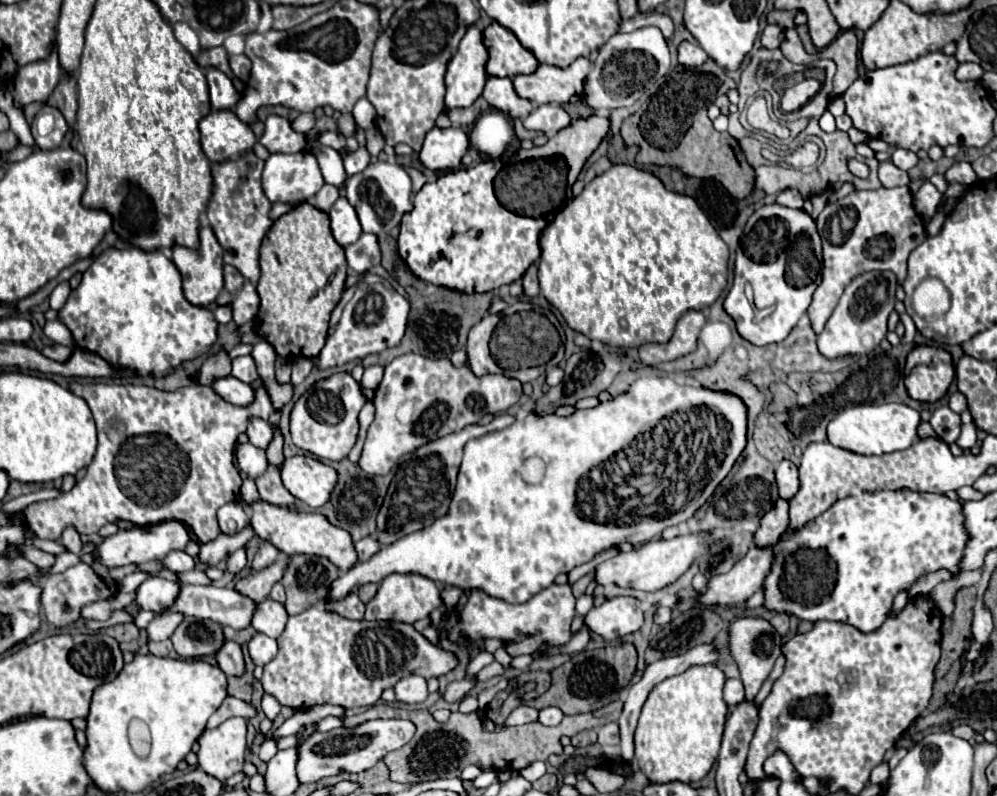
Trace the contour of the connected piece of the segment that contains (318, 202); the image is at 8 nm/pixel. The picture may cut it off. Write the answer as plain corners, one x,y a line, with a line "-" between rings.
324,184
324,188
314,196
312,204
314,204
314,208
318,208
320,212
330,212
330,208
332,208
332,204
336,202
338,196
340,196
340,194
338,194
338,188
336,188
336,186

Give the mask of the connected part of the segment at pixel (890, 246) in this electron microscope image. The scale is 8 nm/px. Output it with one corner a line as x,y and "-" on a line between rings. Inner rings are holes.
908,186
854,190
840,200
828,202
818,216
816,226
824,250
822,282
816,288
808,308
808,318
816,334
824,330
824,324
842,296
842,290
856,276
872,270
890,270
894,272
898,284
902,284
906,280
906,260
910,252
926,240
924,220
914,210

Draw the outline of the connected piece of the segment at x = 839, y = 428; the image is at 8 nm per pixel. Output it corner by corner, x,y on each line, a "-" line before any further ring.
858,404
844,408
836,414
828,424
828,440
838,448
846,448
864,456
886,454
910,448
912,442
918,438
920,422
922,422
920,414
904,404
882,404
882,406

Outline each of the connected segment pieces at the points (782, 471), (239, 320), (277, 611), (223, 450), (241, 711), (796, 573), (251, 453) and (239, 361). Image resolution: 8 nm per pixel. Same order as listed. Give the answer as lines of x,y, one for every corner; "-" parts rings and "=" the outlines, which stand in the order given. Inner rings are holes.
784,460
778,464
776,468
776,482
778,482
778,492
780,492
780,498
784,500
792,500
798,490
800,490
800,478
798,478
798,468
=
246,282
244,288
236,294
236,298
232,302
234,322
240,326
240,324
246,324
248,320
252,320
258,312
258,304
260,304
260,300
258,300
256,288
250,282
=
266,598
256,606
250,626
256,632
262,632
262,634
272,636
272,638
278,638
284,632
286,620
288,620
288,614
284,610
284,604
276,602
272,598
=
70,382
70,392
84,398
92,410
98,428
98,450
92,464
86,468
86,476
74,484
70,492
54,500
30,504
26,514
26,526
38,536
48,540
62,538
62,532
72,526
78,534
94,534
104,524
126,520
136,526
154,526
168,520
178,520
188,526
188,530
200,540
210,542
220,534
216,522
216,510
228,502
234,502
240,494
242,478
234,466
234,446
240,432
246,430
246,422
252,416
268,420
272,412
272,402
264,386
256,388
256,400
248,408
228,404
212,388
192,384
178,388
176,392
162,392
150,386
132,384
=
228,696
224,702
222,702
222,706
210,716
210,720
208,720
208,730
212,730
212,728
216,728
216,726
220,726
224,720
228,720
228,718
232,718
232,716
242,716
242,718
254,718
258,714
258,710
250,704
250,702
244,702
244,700
238,700
238,698
234,698
234,696
=
900,488
848,496
834,502
806,526
788,530
780,542
772,546
774,560
762,586
764,606
778,614
796,616
798,620
836,620
864,634
876,632
886,622
898,592
910,590
920,578
936,570
948,570
952,576
958,576
968,540
970,534
964,526
962,504
944,494
=
250,442
236,446
236,460
238,460
240,470
244,474
248,474
248,478
252,478
252,480
256,476
260,476
260,472
264,472
264,468
268,466
266,452
262,448
256,448
=
240,356
236,360
232,360
232,376
252,384
254,380
258,380
258,372
256,372
256,364
252,360
252,356

